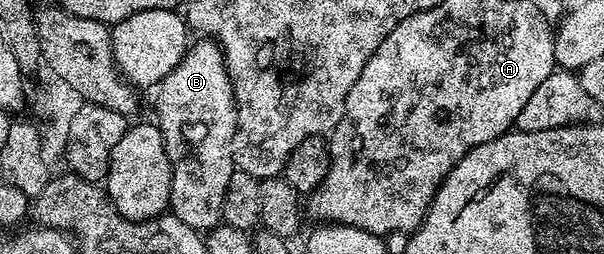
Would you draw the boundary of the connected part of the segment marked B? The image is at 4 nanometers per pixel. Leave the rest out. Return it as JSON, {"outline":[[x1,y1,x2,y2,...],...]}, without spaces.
{"outline":[[210,37,199,40,191,42,180,65,158,84,156,125,162,130,167,151,176,153,170,190,172,213,193,231,209,233,222,223,224,193,236,169,234,134,238,128,238,106,234,104,234,85,226,72,221,47]]}

